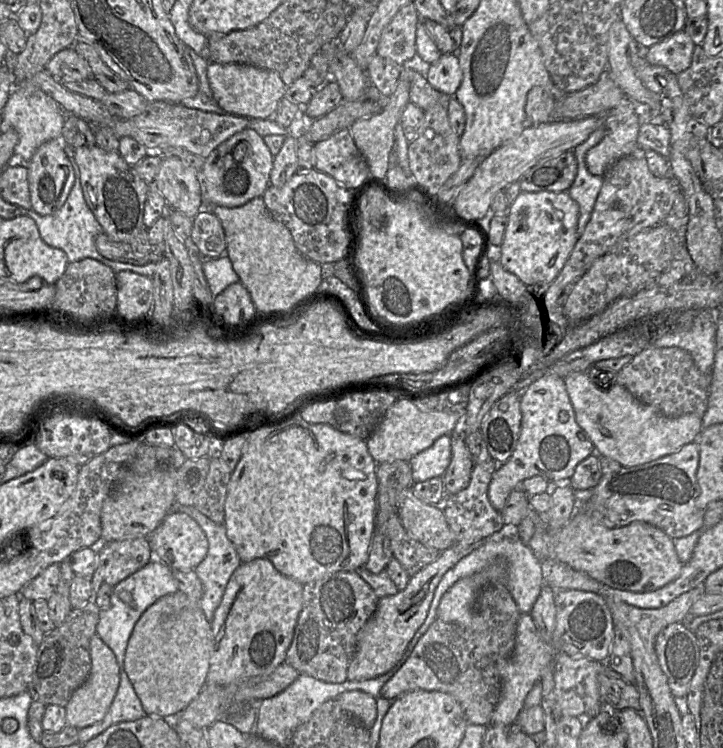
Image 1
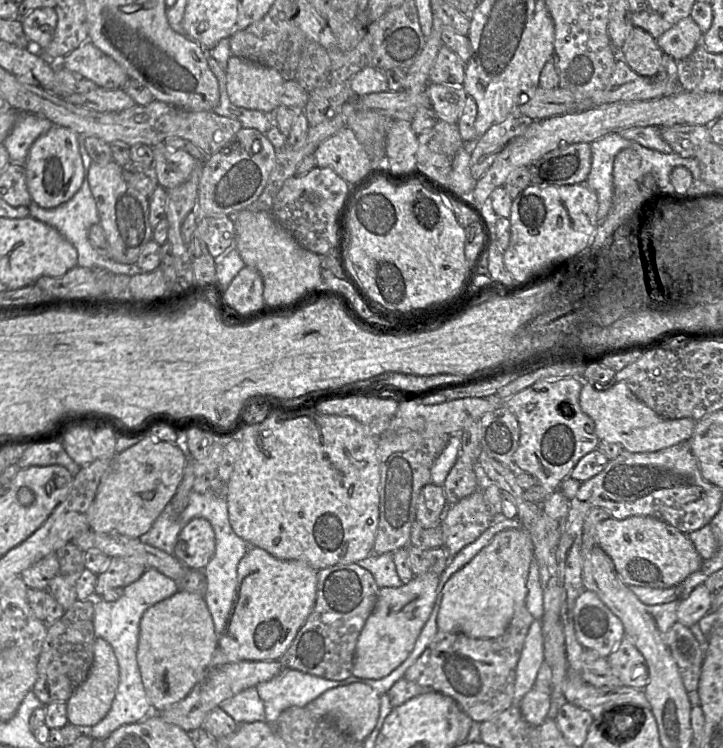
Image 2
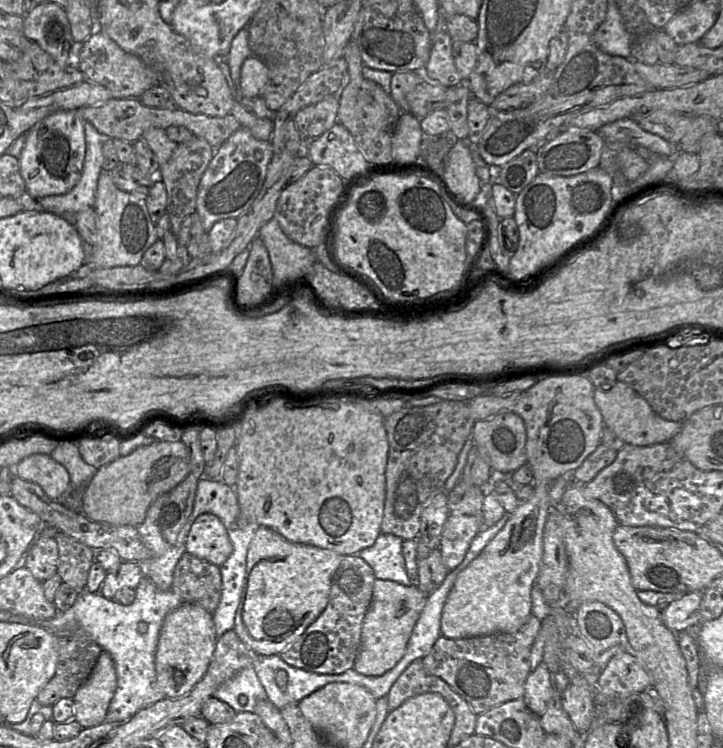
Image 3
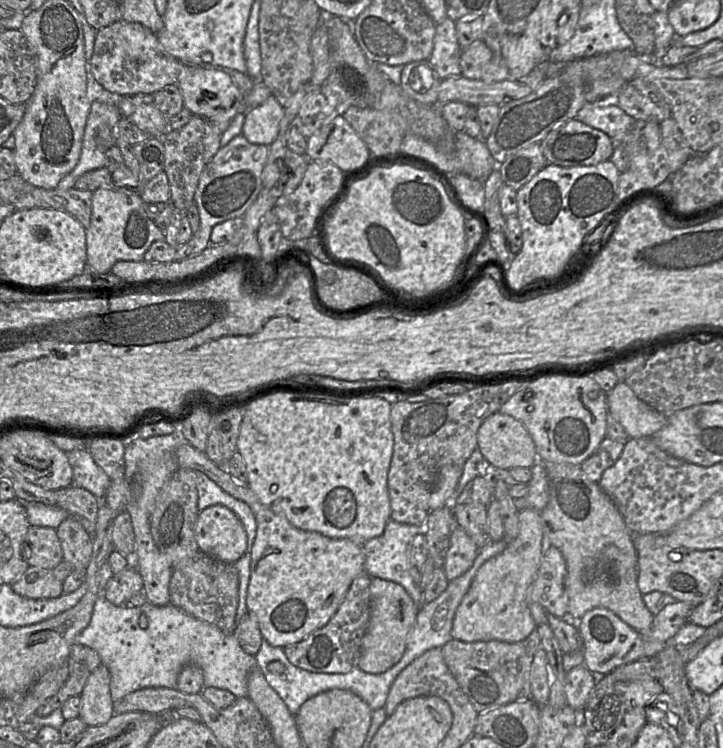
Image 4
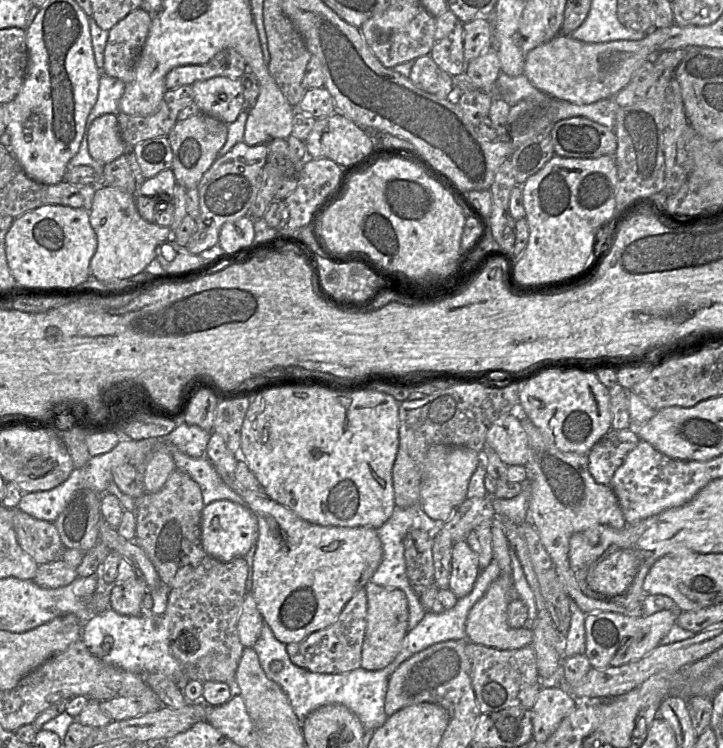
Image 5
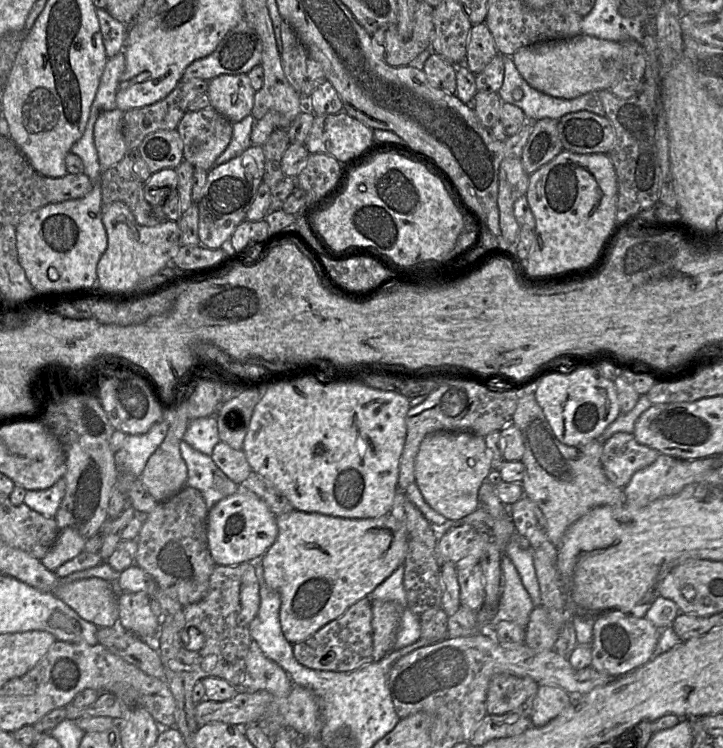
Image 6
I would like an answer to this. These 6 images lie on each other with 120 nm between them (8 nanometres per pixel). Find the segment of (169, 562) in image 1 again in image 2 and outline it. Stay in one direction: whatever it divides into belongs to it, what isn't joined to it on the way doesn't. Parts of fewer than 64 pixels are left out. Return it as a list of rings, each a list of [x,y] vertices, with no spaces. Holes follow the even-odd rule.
[[[193,518],[181,530],[174,556],[189,569],[203,570],[215,554],[215,532],[205,518]]]

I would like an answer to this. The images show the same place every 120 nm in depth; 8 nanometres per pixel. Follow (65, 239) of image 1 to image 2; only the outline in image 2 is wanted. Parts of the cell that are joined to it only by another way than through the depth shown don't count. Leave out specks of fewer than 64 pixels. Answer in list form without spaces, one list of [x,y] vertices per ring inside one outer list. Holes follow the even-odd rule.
[[[78,135],[79,151],[84,159],[83,182],[78,191],[67,202],[55,208],[42,208],[32,201],[28,206],[29,216],[54,227],[67,241],[69,241],[75,247],[78,254],[77,266],[86,268],[104,268],[114,274],[128,275],[130,277],[136,274],[144,273],[143,270],[141,270],[136,264],[121,264],[113,261],[112,259],[108,259],[99,255],[89,241],[88,232],[90,227],[99,223],[100,220],[97,212],[96,202],[90,190],[88,181],[88,170],[93,160],[89,156],[84,146],[84,139],[86,136],[87,135]]]

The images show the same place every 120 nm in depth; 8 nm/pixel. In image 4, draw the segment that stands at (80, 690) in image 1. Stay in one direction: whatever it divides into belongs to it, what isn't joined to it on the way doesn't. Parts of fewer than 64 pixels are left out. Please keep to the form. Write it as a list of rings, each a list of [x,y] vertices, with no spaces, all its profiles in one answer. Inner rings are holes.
[[[102,663],[88,677],[79,695],[81,705],[78,715],[87,726],[103,725],[114,714],[110,681],[110,672]]]

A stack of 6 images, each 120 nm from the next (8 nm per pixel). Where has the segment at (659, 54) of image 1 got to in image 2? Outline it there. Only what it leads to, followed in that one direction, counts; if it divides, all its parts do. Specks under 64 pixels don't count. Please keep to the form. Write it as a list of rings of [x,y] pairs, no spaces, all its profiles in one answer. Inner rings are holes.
[[[691,16],[683,18],[656,41],[663,53],[675,61],[689,56],[701,43],[703,33]]]

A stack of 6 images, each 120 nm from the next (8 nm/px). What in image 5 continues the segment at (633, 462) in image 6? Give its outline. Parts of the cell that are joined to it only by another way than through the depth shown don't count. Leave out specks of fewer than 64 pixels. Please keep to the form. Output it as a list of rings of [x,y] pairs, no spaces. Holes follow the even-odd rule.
[[[611,429],[588,451],[588,470],[595,482],[610,485],[616,469],[640,441],[633,430]]]

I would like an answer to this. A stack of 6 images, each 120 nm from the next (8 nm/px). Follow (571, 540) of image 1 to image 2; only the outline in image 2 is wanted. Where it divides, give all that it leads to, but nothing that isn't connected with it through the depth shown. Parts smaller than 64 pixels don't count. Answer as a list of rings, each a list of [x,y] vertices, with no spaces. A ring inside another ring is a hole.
[[[632,516],[623,520],[611,517],[597,524],[596,535],[599,546],[611,558],[617,574],[627,586],[654,589],[670,588],[699,570],[704,561],[687,534],[653,517]]]

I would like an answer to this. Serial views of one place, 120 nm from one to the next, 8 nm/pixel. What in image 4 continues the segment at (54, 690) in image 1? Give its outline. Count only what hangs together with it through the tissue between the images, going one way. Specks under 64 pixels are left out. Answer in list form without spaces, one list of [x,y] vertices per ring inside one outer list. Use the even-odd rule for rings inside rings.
[[[73,643],[67,659],[69,676],[60,690],[37,710],[39,717],[48,716],[59,709],[72,696],[79,696],[90,674],[101,664],[98,653],[85,645]]]

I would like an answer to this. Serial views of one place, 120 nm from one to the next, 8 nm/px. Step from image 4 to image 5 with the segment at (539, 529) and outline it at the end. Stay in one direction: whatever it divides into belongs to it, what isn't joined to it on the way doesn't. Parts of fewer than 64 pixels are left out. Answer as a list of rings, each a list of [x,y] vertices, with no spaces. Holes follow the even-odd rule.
[[[501,573],[470,609],[465,626],[467,640],[501,650],[520,649],[532,645],[533,630],[530,624],[512,628],[507,623],[507,608],[513,598],[518,596],[515,594],[511,576]]]

